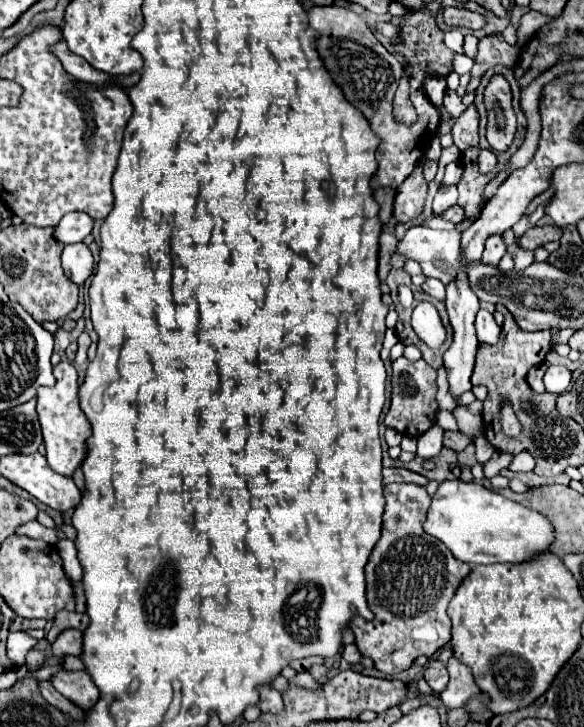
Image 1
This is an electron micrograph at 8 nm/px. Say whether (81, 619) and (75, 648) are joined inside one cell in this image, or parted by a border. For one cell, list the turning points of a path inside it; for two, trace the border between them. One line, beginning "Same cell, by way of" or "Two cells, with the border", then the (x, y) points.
Two cells, with the border (52, 644), (57, 639), (57, 636), (61, 634), (61, 632), (67, 631), (69, 628), (78, 628), (80, 631), (83, 632)

